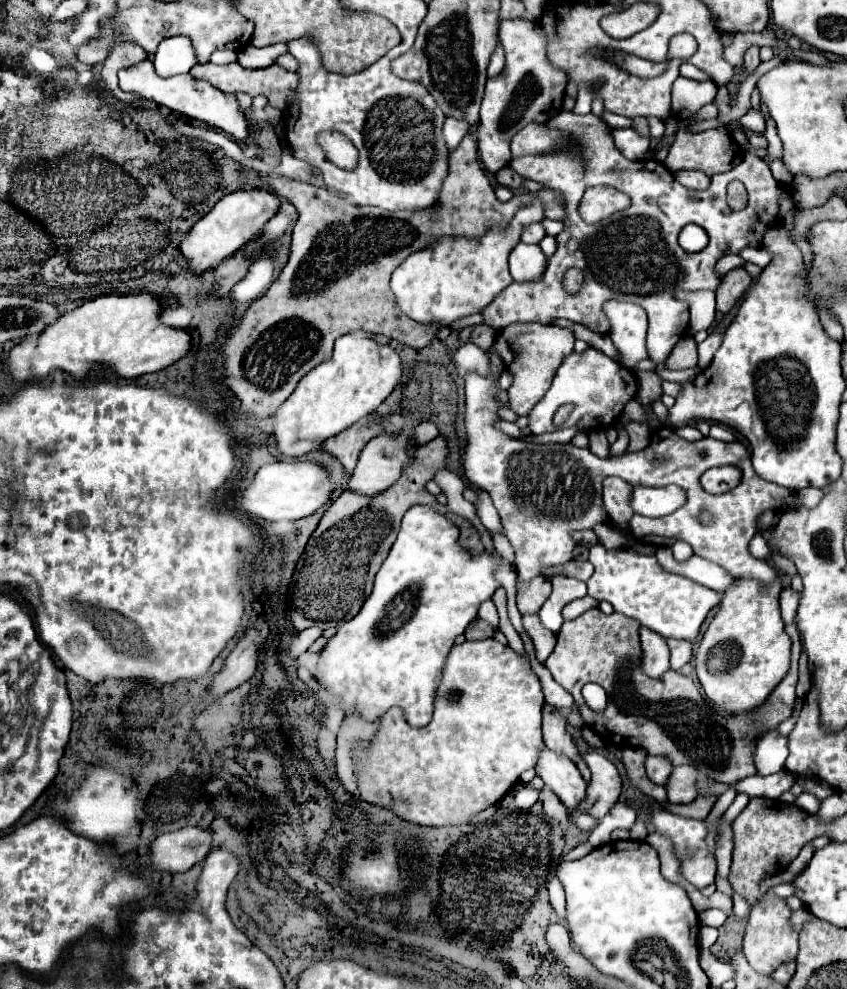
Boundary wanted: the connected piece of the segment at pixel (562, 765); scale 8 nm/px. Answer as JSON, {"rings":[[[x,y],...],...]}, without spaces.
{"rings":[[[543,748],[535,770],[537,770],[537,776],[543,778],[545,786],[551,788],[567,808],[571,810],[577,808],[577,804],[581,804],[577,802],[577,798],[579,800],[585,798],[587,782],[583,780],[577,766],[569,762],[563,754]]]}

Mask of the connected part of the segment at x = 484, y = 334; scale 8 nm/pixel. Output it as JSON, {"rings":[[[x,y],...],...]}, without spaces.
{"rings":[[[479,324],[479,326],[467,326],[461,330],[461,340],[463,342],[473,342],[477,344],[481,350],[489,350],[495,342],[495,336],[497,332],[485,324]]]}

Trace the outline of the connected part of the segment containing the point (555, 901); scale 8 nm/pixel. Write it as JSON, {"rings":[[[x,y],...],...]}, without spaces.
{"rings":[[[553,877],[548,881],[547,885],[550,903],[557,914],[559,920],[566,918],[566,901],[563,887],[557,877]]]}

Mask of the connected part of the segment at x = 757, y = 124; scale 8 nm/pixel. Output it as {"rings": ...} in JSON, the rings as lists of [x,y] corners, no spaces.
{"rings":[[[749,108],[745,116],[739,118],[739,124],[745,130],[753,130],[753,132],[765,132],[765,118],[763,112],[759,108]]]}

